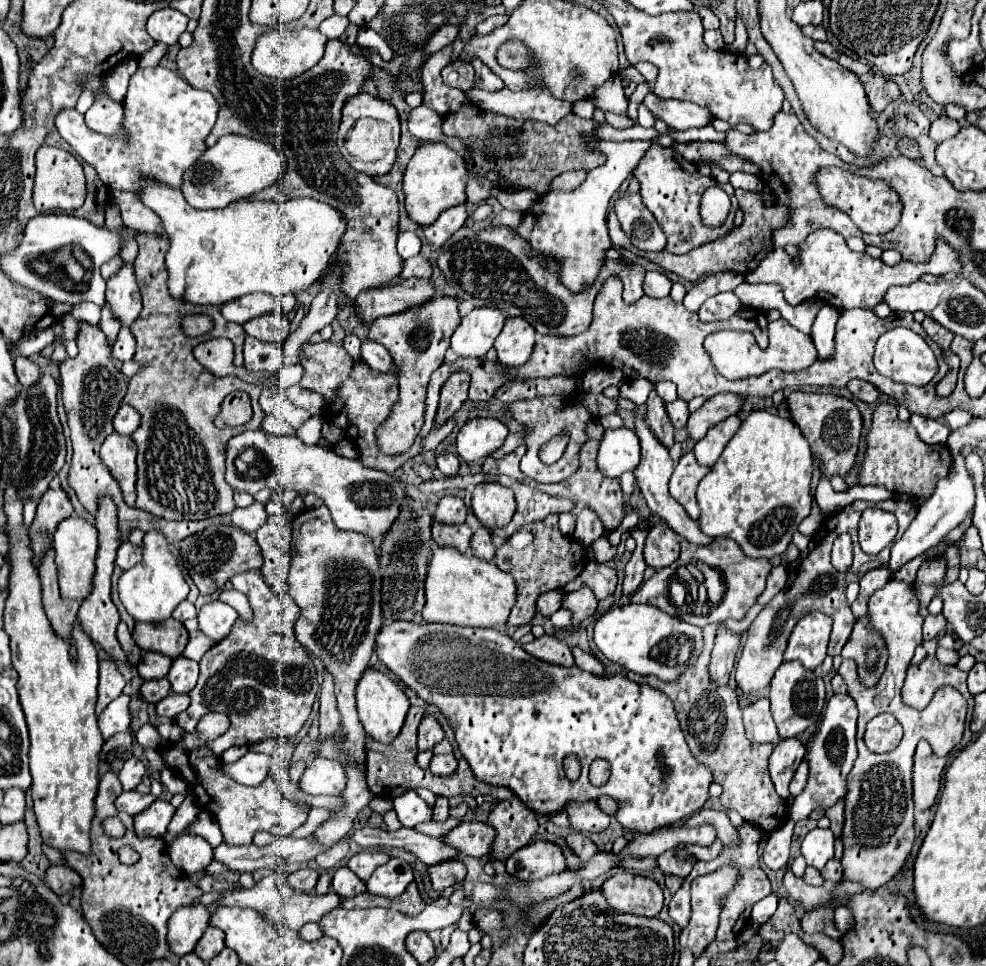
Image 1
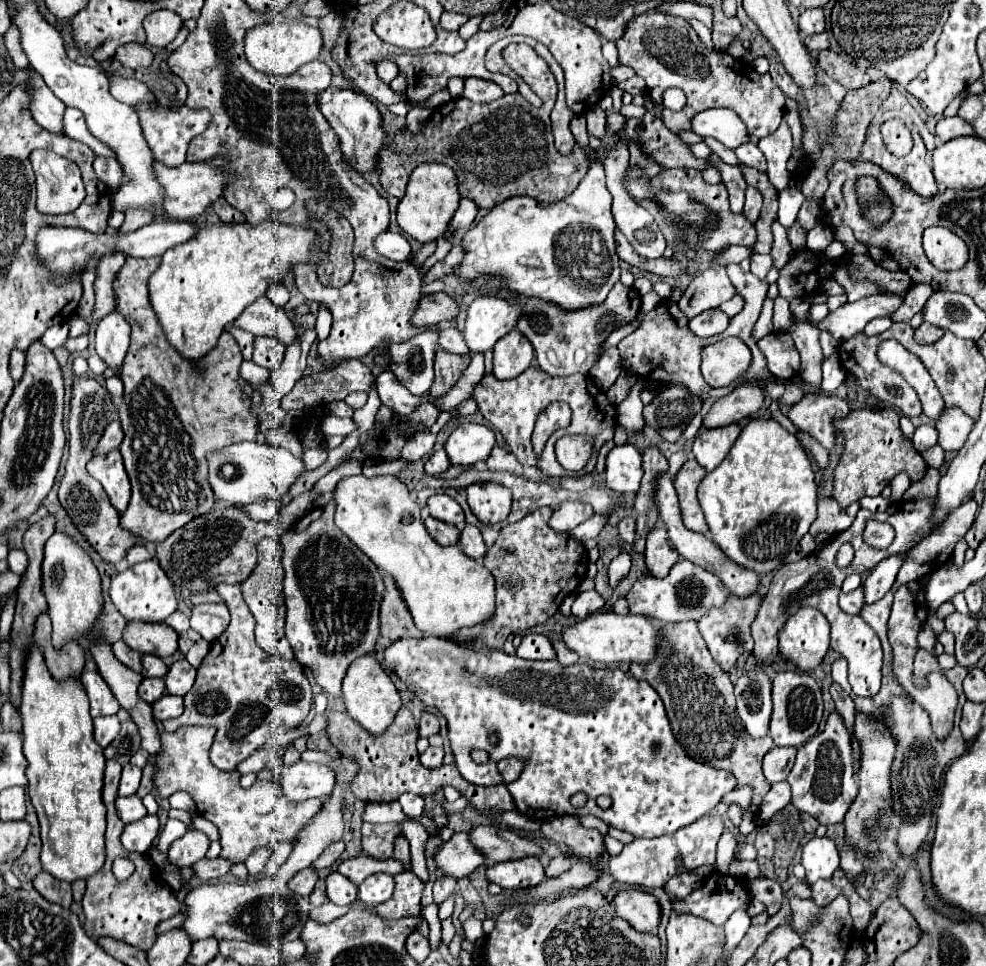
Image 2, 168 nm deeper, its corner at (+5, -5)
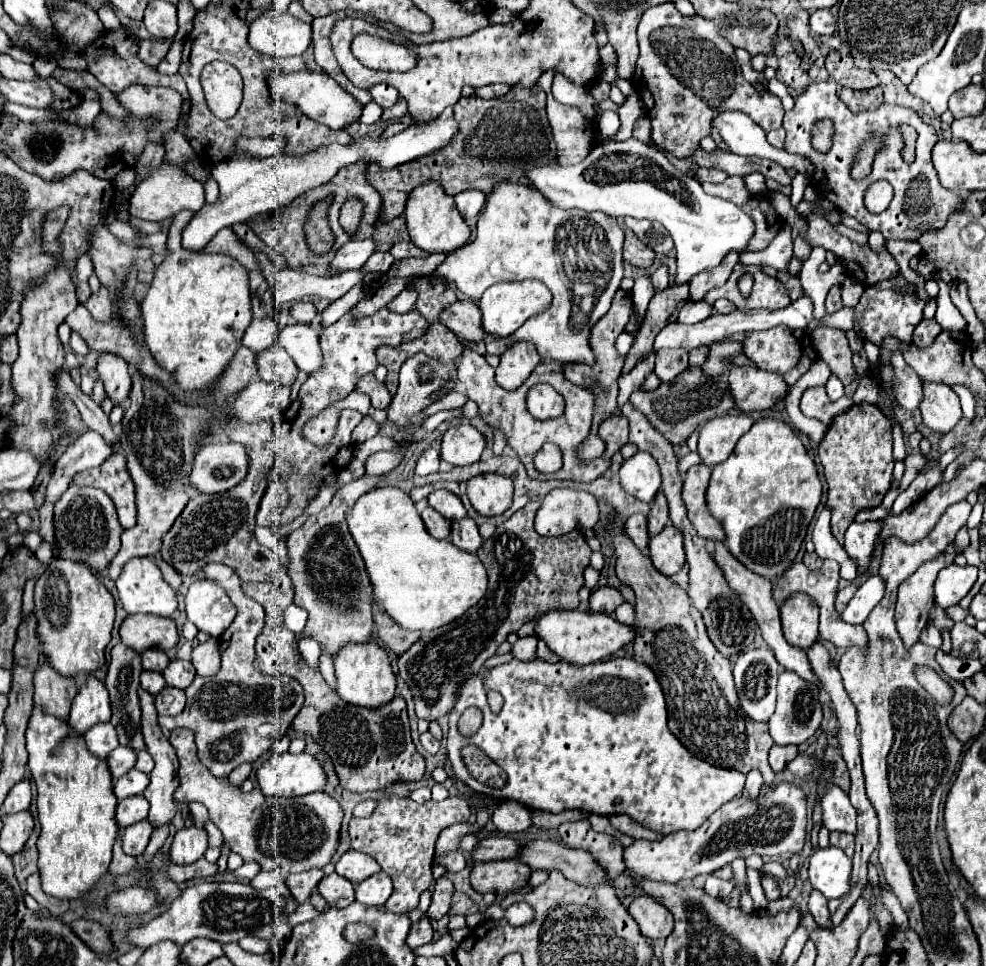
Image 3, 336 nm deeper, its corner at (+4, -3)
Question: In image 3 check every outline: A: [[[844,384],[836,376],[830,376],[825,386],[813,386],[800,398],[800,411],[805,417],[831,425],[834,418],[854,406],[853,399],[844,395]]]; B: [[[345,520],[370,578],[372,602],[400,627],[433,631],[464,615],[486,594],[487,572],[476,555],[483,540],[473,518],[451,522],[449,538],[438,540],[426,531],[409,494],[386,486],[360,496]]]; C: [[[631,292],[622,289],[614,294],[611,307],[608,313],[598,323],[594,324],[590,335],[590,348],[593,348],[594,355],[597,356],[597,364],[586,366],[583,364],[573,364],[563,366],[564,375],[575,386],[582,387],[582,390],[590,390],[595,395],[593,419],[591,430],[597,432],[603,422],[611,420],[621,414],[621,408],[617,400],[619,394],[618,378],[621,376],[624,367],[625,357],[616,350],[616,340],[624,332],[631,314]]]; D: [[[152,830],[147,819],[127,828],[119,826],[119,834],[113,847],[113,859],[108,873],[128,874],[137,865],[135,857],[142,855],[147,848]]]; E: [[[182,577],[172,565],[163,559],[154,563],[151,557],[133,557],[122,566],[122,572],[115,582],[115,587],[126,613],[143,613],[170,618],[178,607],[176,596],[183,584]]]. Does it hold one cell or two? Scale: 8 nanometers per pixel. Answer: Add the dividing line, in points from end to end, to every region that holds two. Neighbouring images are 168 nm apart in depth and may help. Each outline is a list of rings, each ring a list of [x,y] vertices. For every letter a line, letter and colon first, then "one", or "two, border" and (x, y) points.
A: two, border (825, 386), (826, 394), (832, 400), (845, 396)
B: two, border (448, 539), (459, 548), (475, 553)
C: one
D: two, border (124, 828), (120, 835), (121, 848), (127, 854), (134, 857)
E: two, border (156, 563), (161, 576), (177, 591)

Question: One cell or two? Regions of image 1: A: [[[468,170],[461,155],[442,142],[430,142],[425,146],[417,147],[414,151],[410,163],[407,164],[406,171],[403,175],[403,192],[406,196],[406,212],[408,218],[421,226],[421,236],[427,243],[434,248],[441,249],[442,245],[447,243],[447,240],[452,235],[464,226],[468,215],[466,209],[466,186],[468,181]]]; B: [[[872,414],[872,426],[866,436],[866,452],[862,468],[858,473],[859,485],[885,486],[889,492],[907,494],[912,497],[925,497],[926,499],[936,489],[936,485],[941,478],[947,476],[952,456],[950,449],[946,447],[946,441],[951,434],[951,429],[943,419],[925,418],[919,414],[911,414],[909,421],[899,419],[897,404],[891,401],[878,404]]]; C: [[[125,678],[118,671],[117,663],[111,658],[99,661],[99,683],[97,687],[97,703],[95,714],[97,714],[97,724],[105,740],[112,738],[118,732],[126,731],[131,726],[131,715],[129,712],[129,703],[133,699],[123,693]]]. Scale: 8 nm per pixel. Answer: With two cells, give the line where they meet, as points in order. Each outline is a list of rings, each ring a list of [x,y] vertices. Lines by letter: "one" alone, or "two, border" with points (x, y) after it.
A: two, border (464, 204), (459, 203), (449, 207), (431, 224), (421, 227)
B: two, border (909, 421), (917, 435), (925, 443), (944, 445)
C: two, border (123, 693), (110, 703), (97, 715)

